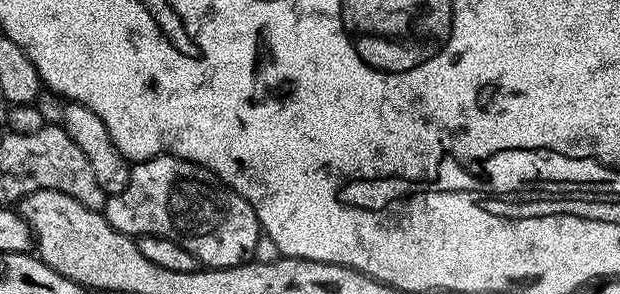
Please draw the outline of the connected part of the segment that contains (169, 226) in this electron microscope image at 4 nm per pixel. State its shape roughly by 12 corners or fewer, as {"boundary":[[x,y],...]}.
{"boundary":[[137,161],[104,215],[206,268],[254,255],[256,210],[202,165]]}

